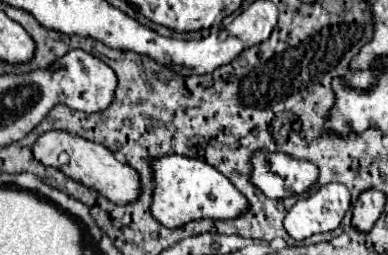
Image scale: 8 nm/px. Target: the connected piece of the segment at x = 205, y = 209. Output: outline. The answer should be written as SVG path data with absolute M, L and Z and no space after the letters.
M170 154L162 158L148 158L148 164L152 166L154 180L150 212L166 228L178 228L200 218L228 220L242 214L246 208L246 198L232 186L232 182L198 158Z

